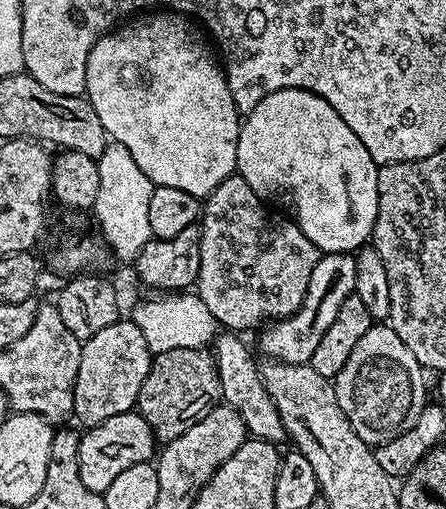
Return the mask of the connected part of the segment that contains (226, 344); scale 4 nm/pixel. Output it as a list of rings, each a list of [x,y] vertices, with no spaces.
[[[222,331],[212,342],[212,358],[219,372],[221,400],[240,415],[246,424],[246,432],[251,438],[259,441],[282,443],[287,440],[286,428],[280,419],[280,411],[276,411],[276,403],[268,395],[262,382],[262,370],[259,362],[254,362],[250,349],[241,341],[239,334],[234,331]]]

